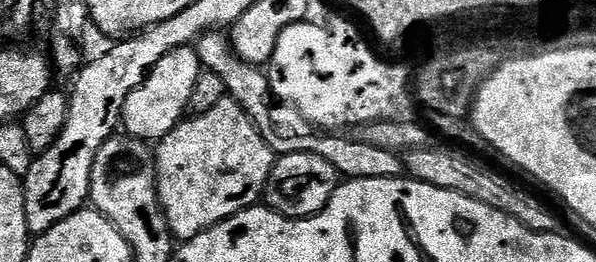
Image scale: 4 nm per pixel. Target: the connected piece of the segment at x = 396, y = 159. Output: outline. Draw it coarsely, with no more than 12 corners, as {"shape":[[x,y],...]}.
{"shape":[[220,30],[198,38],[202,68],[251,117],[274,156],[323,157],[338,176],[395,179],[396,151],[341,133],[281,135],[269,76]]}

